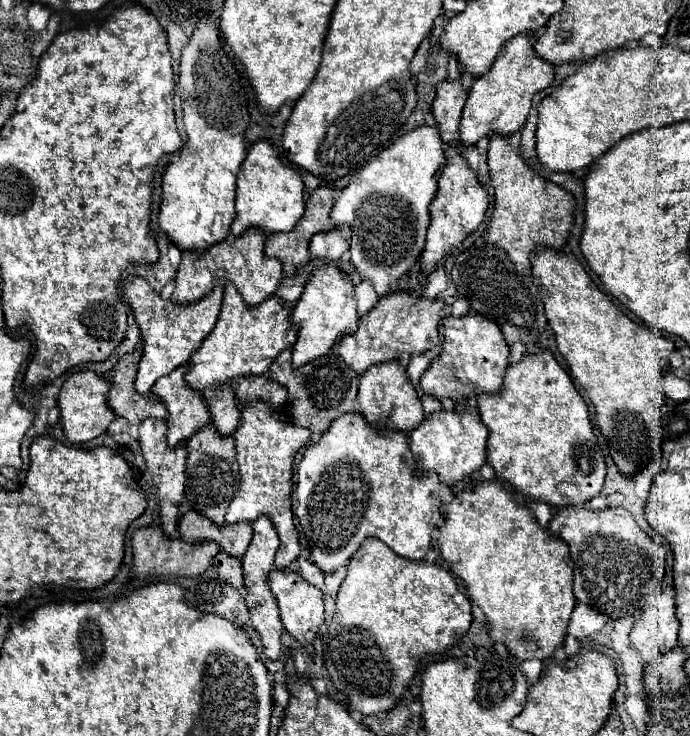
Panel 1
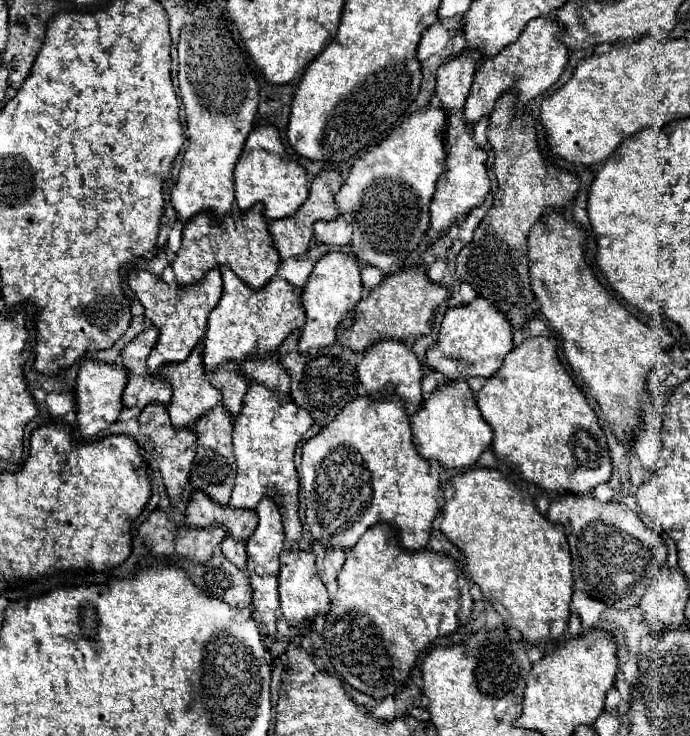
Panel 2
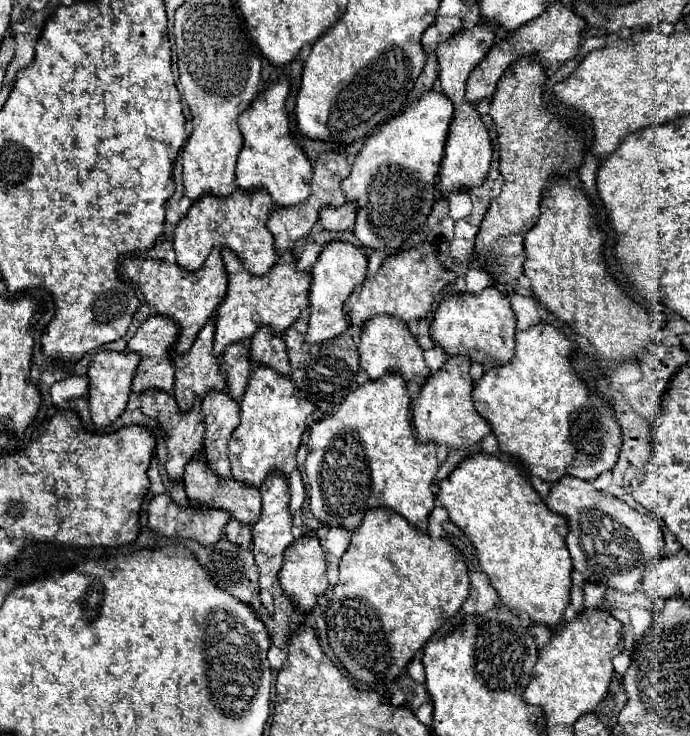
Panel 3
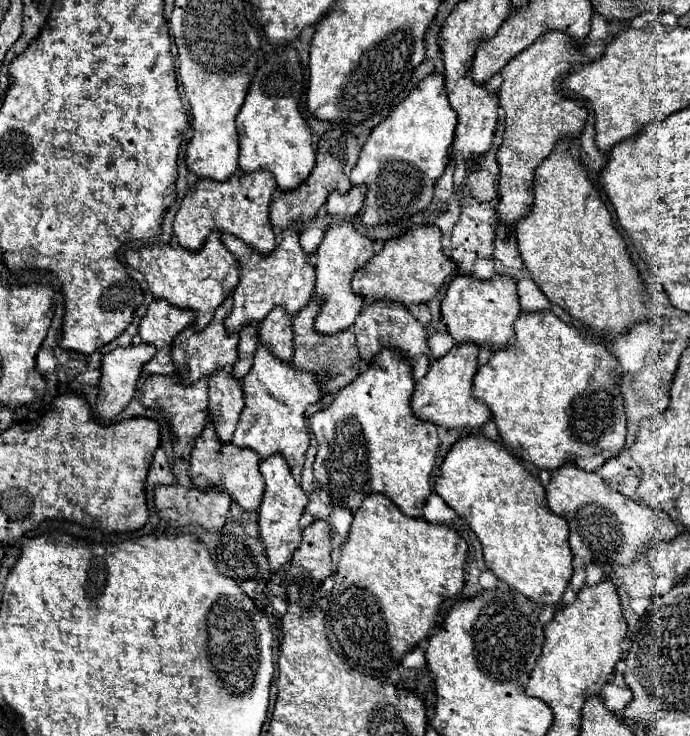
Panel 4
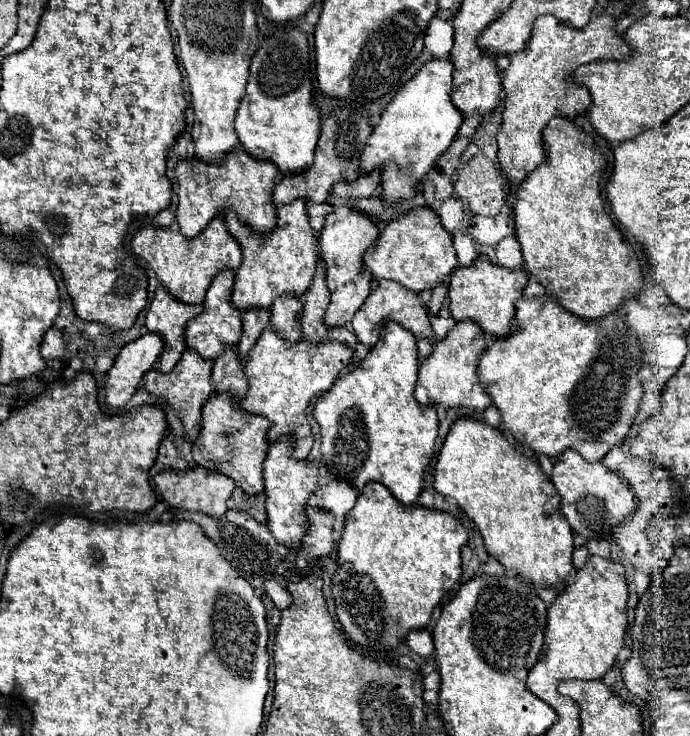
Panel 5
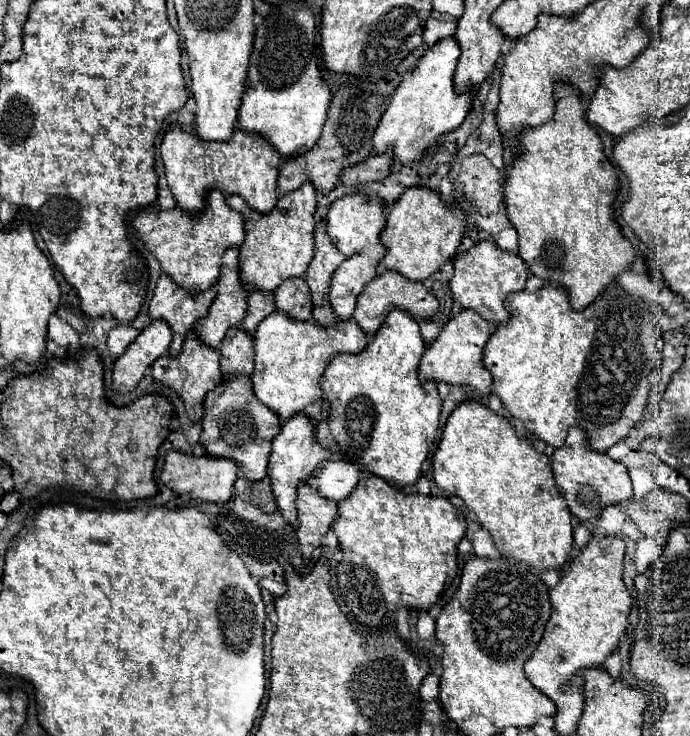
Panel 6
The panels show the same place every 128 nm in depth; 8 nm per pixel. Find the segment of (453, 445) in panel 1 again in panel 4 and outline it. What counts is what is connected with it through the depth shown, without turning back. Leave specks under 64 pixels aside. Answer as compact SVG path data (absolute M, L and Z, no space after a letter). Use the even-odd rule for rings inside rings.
M474 342L456 344L446 356L430 362L430 368L422 380L416 382L412 396L412 410L418 418L430 420L444 428L482 428L490 420L490 408L472 396L472 380L478 370L478 346Z

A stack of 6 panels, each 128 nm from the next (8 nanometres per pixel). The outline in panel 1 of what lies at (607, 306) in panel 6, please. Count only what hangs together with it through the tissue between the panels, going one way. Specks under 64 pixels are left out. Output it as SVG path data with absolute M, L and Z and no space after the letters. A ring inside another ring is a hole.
M548 350L512 362L498 392L478 394L478 412L490 430L488 462L524 496L563 507L584 504L602 490L606 464L588 406Z

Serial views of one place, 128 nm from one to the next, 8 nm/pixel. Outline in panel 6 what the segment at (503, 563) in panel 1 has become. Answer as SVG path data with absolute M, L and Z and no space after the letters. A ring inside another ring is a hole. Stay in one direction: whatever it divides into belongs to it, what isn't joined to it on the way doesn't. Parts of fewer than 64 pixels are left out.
M468 398L458 404L458 408L450 414L438 450L432 458L434 482L440 490L452 496L460 496L468 510L472 510L492 538L498 552L506 558L516 558L538 570L562 568L566 564L570 550L573 549L572 514L564 496L556 490L550 458L538 452L526 438L518 436L508 418L492 412L484 402Z

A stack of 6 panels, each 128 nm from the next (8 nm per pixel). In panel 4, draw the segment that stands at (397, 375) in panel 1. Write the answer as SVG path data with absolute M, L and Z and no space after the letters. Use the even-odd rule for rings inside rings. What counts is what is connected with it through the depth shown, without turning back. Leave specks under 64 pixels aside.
M374 300L370 302L354 320L352 324L358 350L362 360L370 362L384 346L392 346L410 360L414 360L418 354L428 354L428 332L426 328L410 314L410 310L404 304L392 302L392 300Z

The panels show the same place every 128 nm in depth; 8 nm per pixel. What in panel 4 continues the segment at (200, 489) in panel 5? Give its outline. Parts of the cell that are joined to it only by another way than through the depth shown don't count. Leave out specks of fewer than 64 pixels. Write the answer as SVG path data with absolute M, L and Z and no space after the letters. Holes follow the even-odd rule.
M170 484L170 486L156 486L154 490L156 494L156 510L158 516L162 520L168 520L168 524L172 526L186 526L186 524L196 524L196 526L204 526L210 528L212 532L218 532L226 518L228 518L228 510L230 510L230 496L218 488L208 488L208 490L200 490L196 486L180 486L180 484Z

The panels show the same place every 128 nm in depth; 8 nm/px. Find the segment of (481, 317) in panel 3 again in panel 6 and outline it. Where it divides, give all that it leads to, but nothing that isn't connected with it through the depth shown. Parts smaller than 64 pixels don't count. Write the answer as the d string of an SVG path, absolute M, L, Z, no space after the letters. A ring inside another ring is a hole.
M482 240L474 244L466 252L458 252L452 260L454 276L450 280L450 290L454 300L462 304L462 308L476 310L484 320L494 324L504 324L508 320L508 310L504 308L504 298L516 290L526 288L528 266L526 262L512 252L506 252L496 246L494 240Z

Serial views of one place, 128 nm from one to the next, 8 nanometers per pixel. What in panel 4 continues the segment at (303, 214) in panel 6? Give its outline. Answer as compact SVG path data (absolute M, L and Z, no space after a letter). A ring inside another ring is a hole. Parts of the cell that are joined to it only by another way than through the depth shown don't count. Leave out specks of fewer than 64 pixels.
M290 224L286 230L280 232L278 244L270 254L258 254L256 250L248 248L248 244L244 244L240 238L228 232L220 236L220 240L228 246L228 250L236 254L240 260L240 282L232 294L234 306L224 322L228 332L240 330L246 324L262 322L274 306L284 306L286 312L294 316L296 312L300 312L300 308L304 308L304 304L308 304L308 300L314 294L316 272L310 256L302 250L298 238L300 238L300 230L296 228L296 224Z

